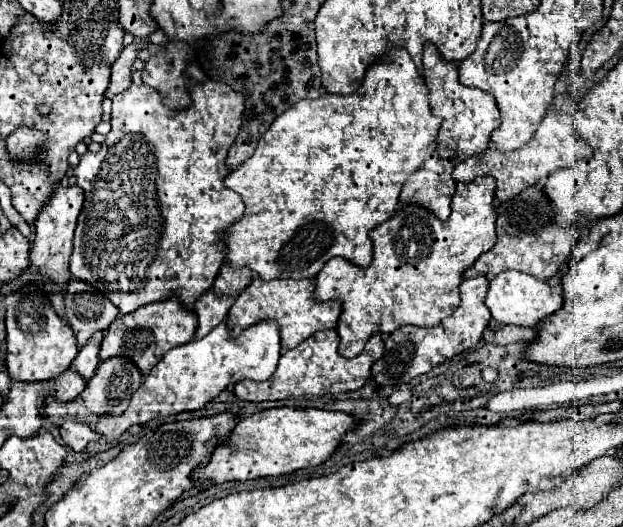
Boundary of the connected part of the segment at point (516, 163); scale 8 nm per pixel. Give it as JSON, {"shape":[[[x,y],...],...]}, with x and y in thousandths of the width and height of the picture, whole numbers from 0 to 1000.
{"shape":[[[881,209],[856,262],[839,281],[833,281],[830,288],[801,288],[798,281],[785,277],[775,292],[756,296],[734,311],[727,323],[727,342],[750,349],[766,334],[791,334],[798,345],[798,380],[811,383],[836,368],[843,357],[865,349],[881,330],[900,319],[920,319],[933,300],[949,300],[949,281],[942,281],[942,273],[936,273],[936,262],[923,250],[920,224],[907,213]]]}

